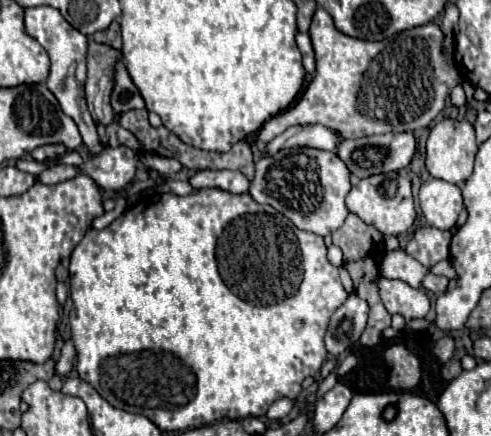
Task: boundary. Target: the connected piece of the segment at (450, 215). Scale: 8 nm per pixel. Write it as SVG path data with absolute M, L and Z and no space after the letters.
M430 178L422 184L418 200L426 222L440 230L452 230L464 208L460 188L436 178Z

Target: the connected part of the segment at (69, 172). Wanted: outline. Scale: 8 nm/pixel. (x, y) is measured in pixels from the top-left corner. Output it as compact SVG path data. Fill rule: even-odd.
M54 164L50 168L46 168L44 172L40 172L36 178L40 184L58 184L58 182L64 182L64 180L70 180L74 178L76 174L80 174L78 168L74 166L66 166L66 164Z

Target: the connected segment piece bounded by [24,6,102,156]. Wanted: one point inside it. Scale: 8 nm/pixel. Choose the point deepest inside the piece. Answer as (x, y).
(66, 47)

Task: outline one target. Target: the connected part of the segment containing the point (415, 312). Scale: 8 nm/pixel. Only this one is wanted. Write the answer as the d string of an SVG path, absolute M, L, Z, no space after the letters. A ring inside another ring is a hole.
M378 280L380 298L390 314L400 314L406 320L424 318L430 312L430 300L424 290L412 288L402 280Z

